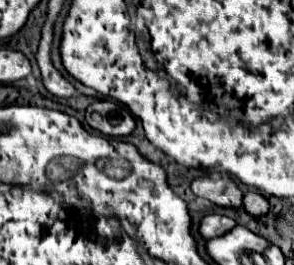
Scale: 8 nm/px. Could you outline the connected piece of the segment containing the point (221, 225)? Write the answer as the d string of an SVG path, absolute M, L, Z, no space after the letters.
M213 213L213 215L205 215L205 217L203 217L203 221L201 221L201 225L199 225L199 231L201 231L201 235L203 235L205 239L213 239L213 237L225 235L225 233L231 231L235 225L237 225L235 219L231 219L231 217L227 217L227 215L217 215L217 213Z

